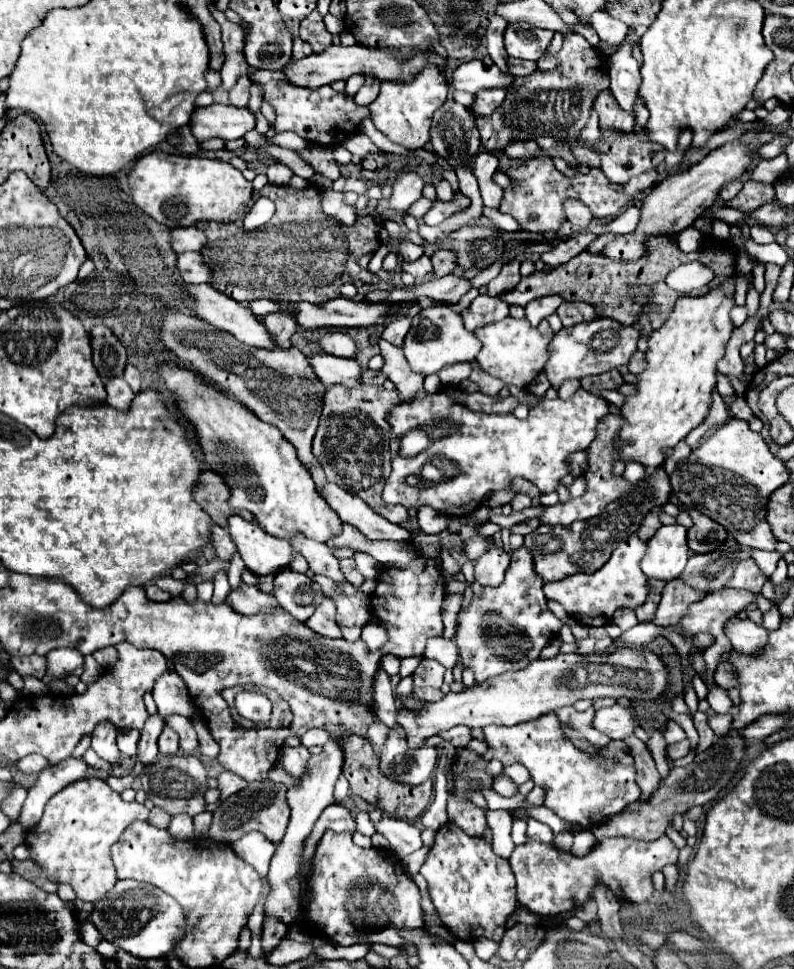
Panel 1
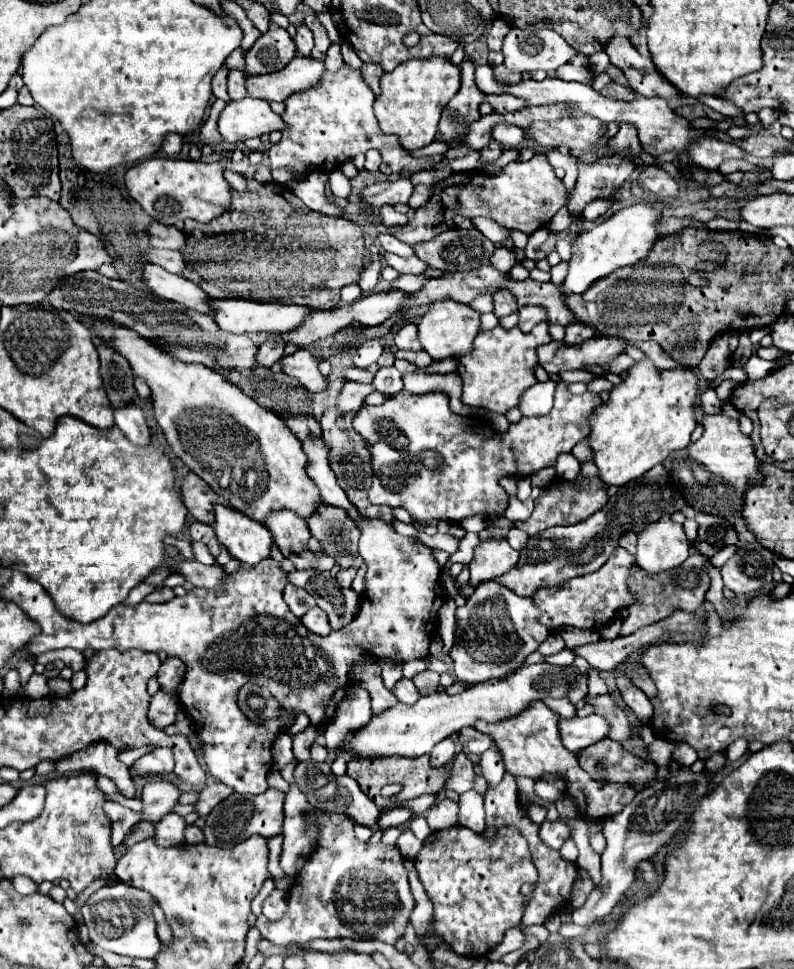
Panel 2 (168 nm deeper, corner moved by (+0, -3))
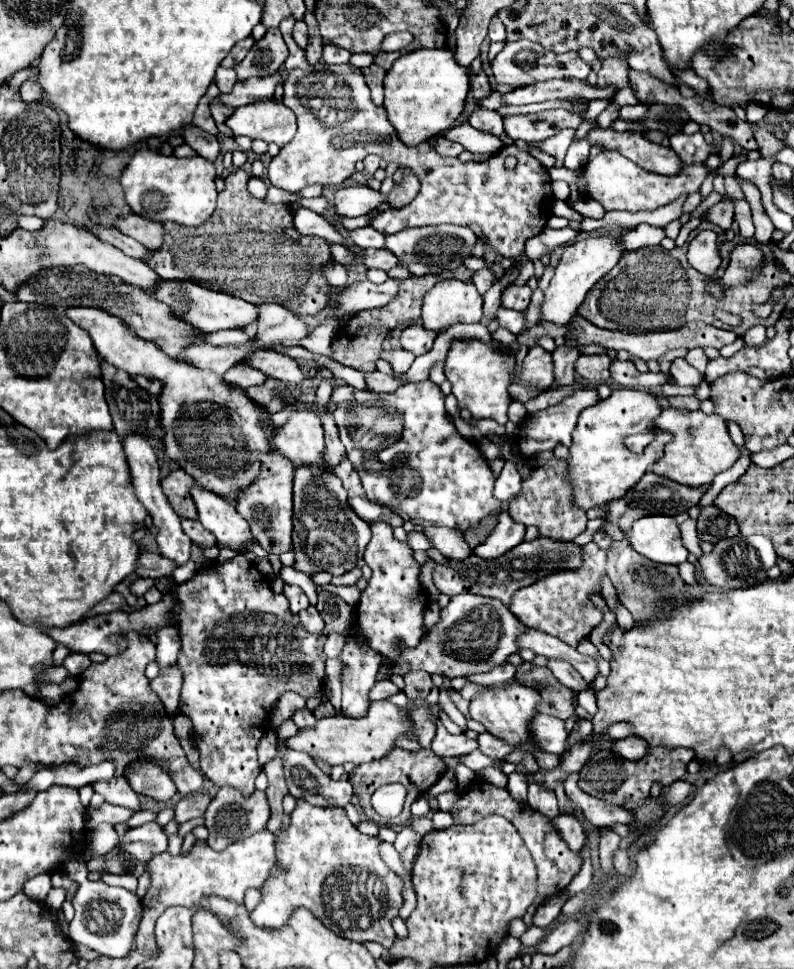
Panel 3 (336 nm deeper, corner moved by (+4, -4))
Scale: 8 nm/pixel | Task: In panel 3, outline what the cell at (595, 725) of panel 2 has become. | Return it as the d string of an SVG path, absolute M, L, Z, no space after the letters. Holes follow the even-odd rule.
M540 714L532 720L532 738L546 752L552 752L552 754L560 756L566 750L566 744L568 744L566 724L564 724L564 720L556 718L556 716Z

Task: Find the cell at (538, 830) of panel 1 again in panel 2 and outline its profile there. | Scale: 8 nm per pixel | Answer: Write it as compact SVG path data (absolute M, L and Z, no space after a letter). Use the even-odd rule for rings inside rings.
M544 821L540 825L540 837L544 839L544 843L548 847L560 849L564 845L564 841L572 837L572 829L564 821Z

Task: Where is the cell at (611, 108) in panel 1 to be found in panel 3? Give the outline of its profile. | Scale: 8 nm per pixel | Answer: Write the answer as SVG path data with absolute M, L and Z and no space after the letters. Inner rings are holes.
M606 58L602 60L602 68L598 72L598 84L612 84L616 90L622 90L628 86L628 64L624 60Z

